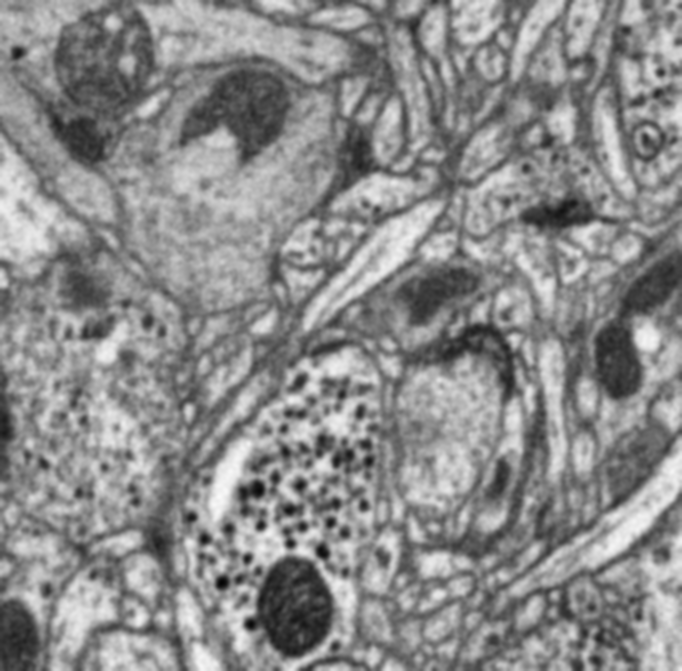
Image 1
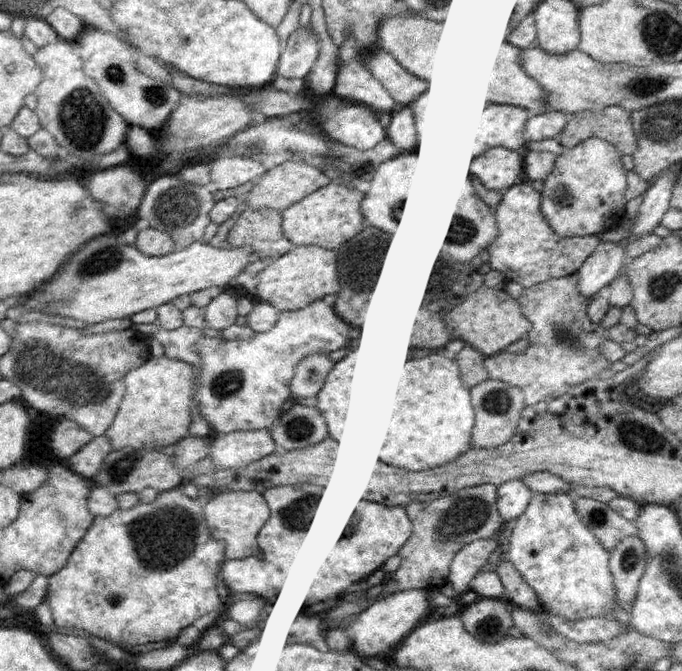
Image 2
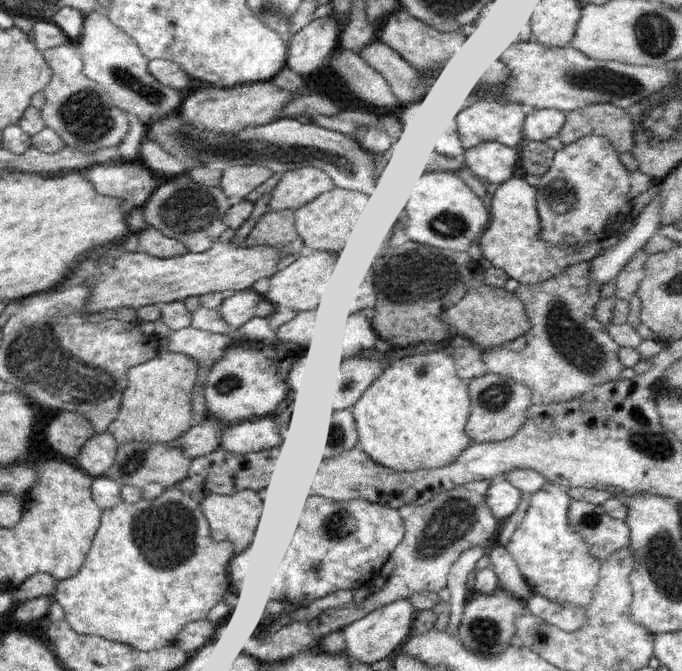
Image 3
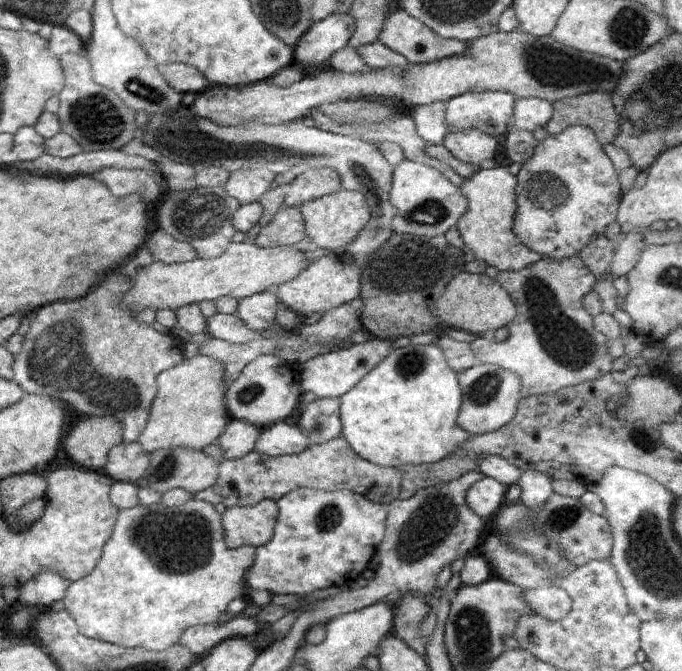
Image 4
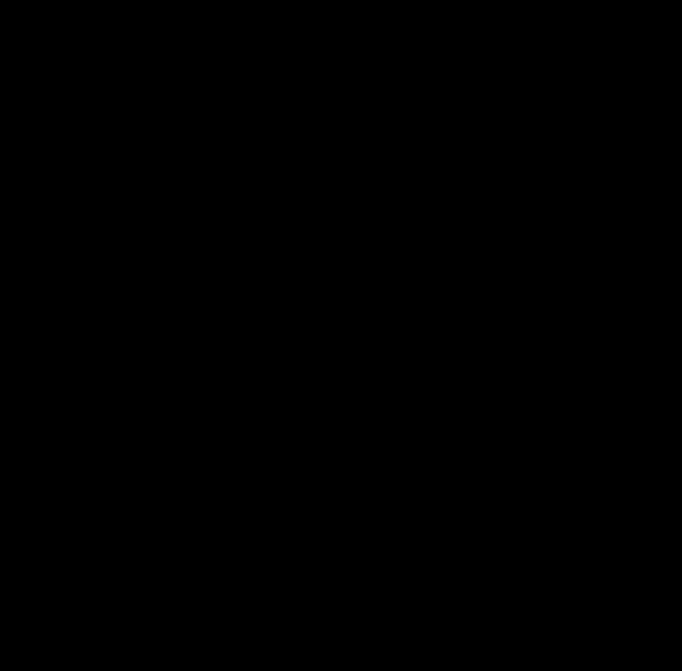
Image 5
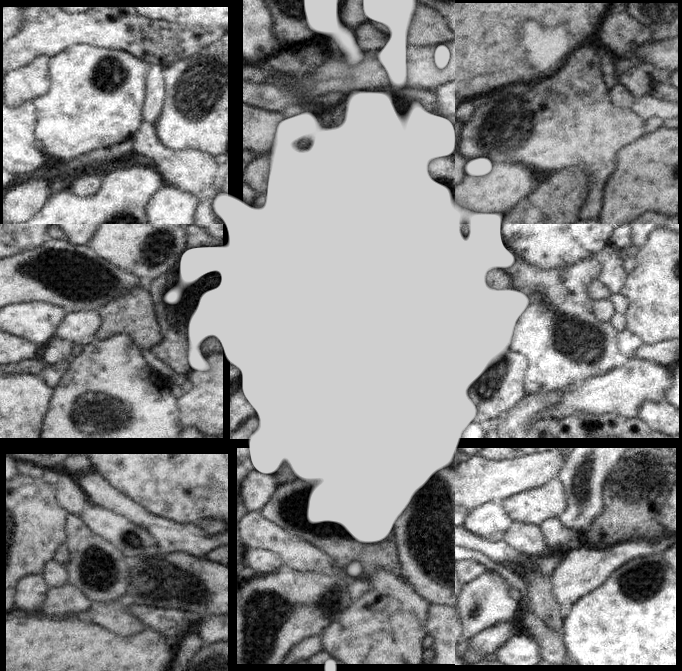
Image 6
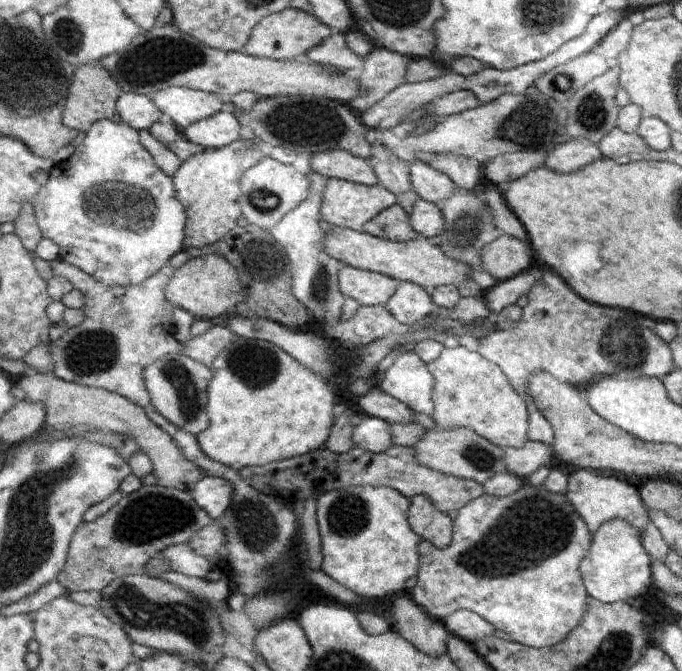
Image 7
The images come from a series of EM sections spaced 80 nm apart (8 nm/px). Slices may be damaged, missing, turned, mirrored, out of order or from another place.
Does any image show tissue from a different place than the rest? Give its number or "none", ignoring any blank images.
1

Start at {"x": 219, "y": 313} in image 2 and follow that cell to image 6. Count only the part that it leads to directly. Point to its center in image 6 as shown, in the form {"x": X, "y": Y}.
{"x": 491, "y": 521}

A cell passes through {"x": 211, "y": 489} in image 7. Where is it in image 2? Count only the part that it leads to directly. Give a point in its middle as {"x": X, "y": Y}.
{"x": 513, "y": 498}

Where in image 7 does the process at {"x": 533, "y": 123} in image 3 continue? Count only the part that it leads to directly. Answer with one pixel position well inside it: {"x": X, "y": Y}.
{"x": 137, "y": 111}

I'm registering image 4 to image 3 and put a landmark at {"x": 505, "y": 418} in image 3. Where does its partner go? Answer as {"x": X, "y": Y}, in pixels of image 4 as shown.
{"x": 492, "y": 412}

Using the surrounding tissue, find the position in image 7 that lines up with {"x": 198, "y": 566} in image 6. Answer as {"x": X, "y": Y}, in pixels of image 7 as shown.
{"x": 488, "y": 112}

